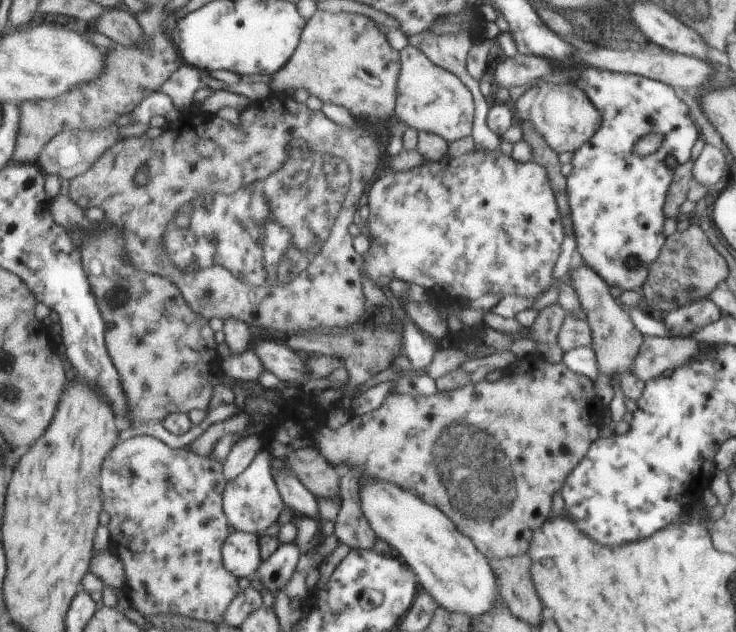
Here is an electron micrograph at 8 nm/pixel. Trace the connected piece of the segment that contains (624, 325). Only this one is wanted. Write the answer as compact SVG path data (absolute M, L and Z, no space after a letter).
M585 264L574 270L569 269L565 280L575 292L579 308L587 317L584 325L590 332L590 348L594 353L599 373L607 375L609 379L615 377L619 380L622 373L629 372L631 362L644 338L633 327L625 308L611 297L610 287Z

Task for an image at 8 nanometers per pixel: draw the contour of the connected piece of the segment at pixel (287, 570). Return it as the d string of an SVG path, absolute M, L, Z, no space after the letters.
M281 543L257 568L257 576L271 594L279 591L292 577L292 573L299 563L299 550L295 543Z

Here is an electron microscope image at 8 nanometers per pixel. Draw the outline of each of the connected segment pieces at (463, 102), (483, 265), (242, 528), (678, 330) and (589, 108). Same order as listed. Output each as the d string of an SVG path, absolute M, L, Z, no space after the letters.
M407 44L399 52L401 71L394 116L416 132L432 133L449 143L470 136L474 103L469 90L457 76L434 66L417 48Z
M472 150L457 158L449 158L441 162L427 161L420 166L406 172L392 171L381 178L369 188L365 204L369 207L368 219L364 222L369 227L371 241L369 250L363 254L364 268L362 276L368 277L379 288L388 284L389 280L399 280L404 283L412 283L428 291L428 294L447 294L447 298L461 298L461 302L474 301L475 298L485 294L494 294L496 296L519 296L535 297L535 294L542 294L551 286L549 272L559 256L559 244L563 238L563 228L561 226L561 216L557 222L556 200L553 200L555 192L548 182L548 176L545 170L535 162L528 161L519 163L513 161L509 156L505 156L499 150L491 153L485 153Z
M257 451L251 463L234 480L228 482L223 493L223 512L235 531L259 535L277 520L283 502L273 484L272 456L267 452Z
M701 298L663 314L662 322L675 337L689 336L694 331L720 320L719 308L707 298Z
M537 82L510 105L515 122L530 123L554 152L578 151L596 135L602 124L599 110L575 85Z

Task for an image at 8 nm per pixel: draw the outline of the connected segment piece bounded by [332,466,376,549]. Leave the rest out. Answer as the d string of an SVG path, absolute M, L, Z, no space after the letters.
M353 466L340 478L340 508L336 515L332 534L338 544L350 549L371 549L376 537L368 526L360 510L358 481L361 477L361 466Z

